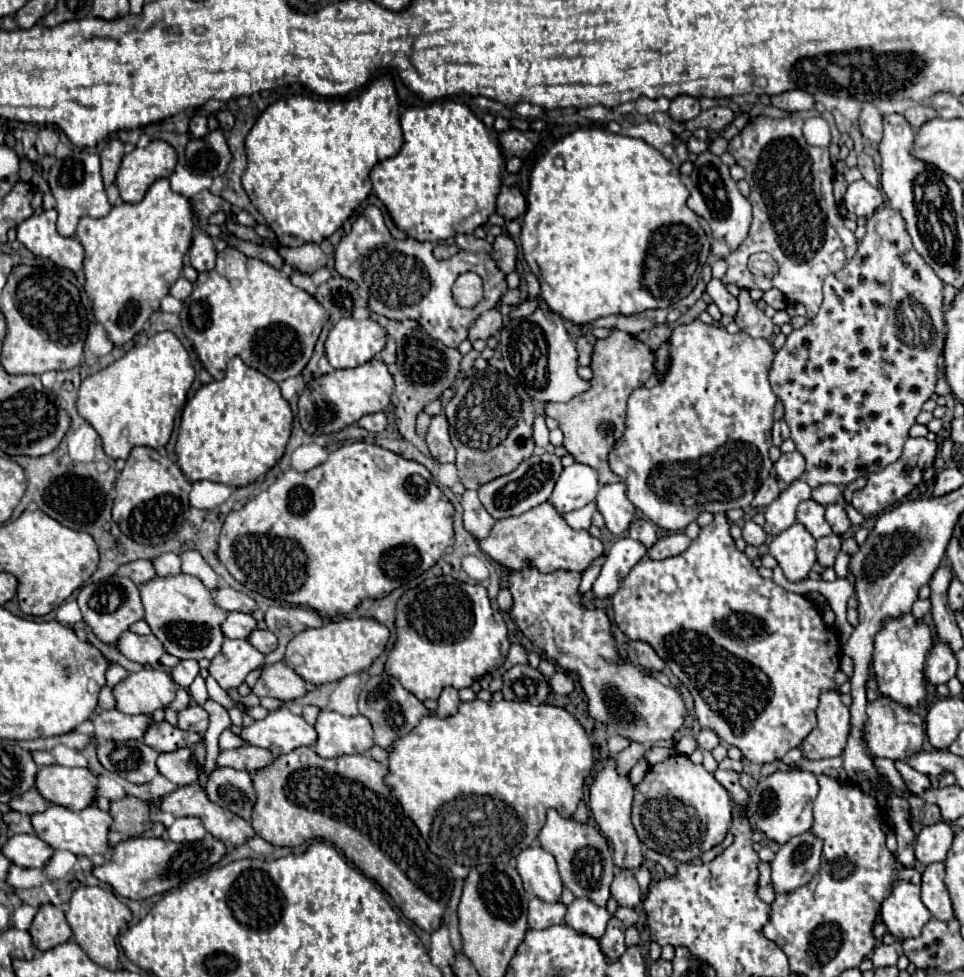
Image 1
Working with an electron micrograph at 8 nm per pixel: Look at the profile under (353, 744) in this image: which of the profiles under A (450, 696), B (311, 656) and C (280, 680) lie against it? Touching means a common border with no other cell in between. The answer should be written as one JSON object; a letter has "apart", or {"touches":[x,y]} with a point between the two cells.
{"A":"apart","B":"apart","C":"apart"}

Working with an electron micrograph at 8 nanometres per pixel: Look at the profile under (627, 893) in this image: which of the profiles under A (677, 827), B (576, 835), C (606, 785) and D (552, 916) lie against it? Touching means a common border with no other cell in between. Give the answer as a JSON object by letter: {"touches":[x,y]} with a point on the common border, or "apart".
{"A":"apart","B":{"touches":[611,883]},"C":{"touches":[624,869]},"D":"apart"}

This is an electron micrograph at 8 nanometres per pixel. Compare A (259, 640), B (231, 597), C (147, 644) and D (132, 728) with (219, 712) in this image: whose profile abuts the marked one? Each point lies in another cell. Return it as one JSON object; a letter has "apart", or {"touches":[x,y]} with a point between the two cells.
{"A":"apart","B":"apart","C":"apart","D":"apart"}

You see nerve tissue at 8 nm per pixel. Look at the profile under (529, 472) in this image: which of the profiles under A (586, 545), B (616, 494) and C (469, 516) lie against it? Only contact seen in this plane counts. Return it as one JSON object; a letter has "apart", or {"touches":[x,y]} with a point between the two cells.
{"A":{"touches":[523,512]},"B":"apart","C":{"touches":[484,506]}}

